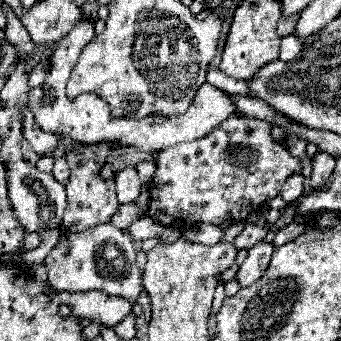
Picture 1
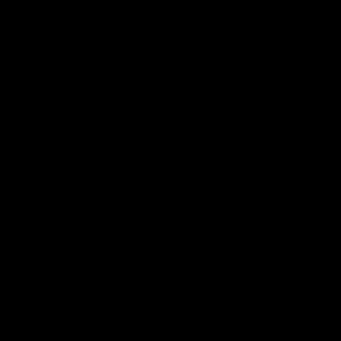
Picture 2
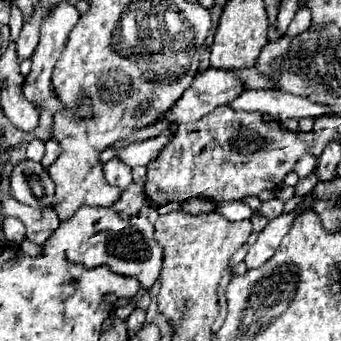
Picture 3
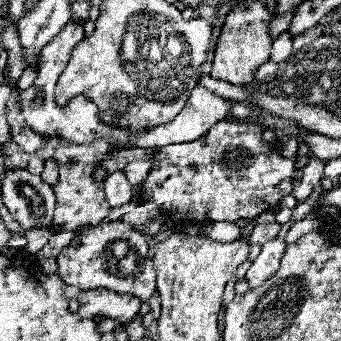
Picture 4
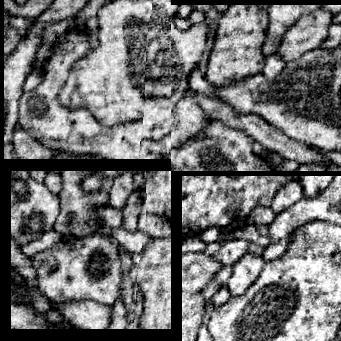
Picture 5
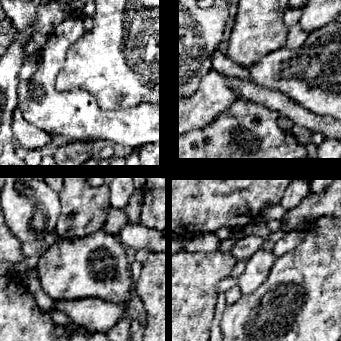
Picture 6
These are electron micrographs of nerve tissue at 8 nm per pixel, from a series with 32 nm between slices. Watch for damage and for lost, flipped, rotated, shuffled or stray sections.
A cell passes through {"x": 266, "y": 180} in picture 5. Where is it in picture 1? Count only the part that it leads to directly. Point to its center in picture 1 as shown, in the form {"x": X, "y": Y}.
{"x": 221, "y": 178}

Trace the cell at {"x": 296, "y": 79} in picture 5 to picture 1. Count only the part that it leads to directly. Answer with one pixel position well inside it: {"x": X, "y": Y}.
{"x": 325, "y": 89}

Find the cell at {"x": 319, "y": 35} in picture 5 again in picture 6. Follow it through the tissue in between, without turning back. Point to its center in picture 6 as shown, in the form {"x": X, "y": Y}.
{"x": 323, "y": 8}

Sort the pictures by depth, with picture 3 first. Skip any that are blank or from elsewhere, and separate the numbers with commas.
3, 4, 1, 6, 5

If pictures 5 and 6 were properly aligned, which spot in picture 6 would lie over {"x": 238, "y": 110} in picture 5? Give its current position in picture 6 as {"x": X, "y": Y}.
{"x": 260, "y": 85}

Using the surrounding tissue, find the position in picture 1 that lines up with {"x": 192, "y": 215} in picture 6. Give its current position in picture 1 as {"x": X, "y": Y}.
{"x": 191, "y": 206}

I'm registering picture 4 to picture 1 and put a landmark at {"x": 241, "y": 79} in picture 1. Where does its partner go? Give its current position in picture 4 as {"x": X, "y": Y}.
{"x": 231, "y": 82}

